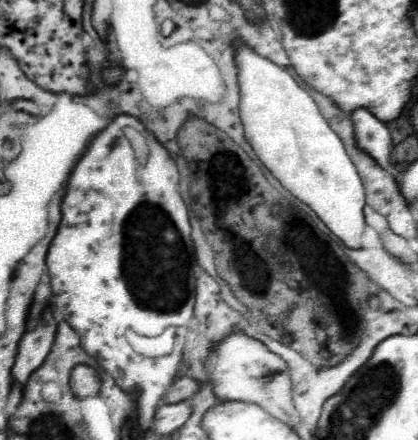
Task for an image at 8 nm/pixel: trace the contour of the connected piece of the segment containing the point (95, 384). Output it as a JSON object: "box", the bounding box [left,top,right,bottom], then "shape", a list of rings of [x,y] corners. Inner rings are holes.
{"box":[69,365,101,397],"shape":[[[77,365],[71,371],[71,379],[69,379],[71,391],[75,393],[75,397],[89,397],[89,395],[97,395],[101,381],[99,375],[93,367],[89,365]]]}

